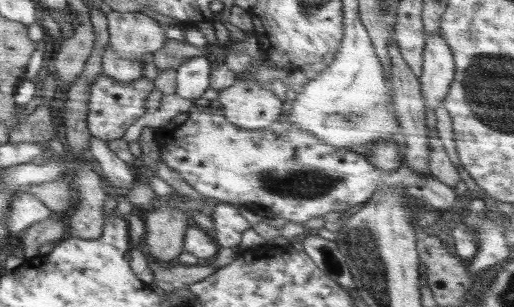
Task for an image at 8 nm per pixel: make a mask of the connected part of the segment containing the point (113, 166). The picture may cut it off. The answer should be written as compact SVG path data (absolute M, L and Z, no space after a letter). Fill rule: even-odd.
M91 135L89 138L89 150L95 161L101 165L101 169L105 174L105 183L111 186L131 190L138 178L131 172L123 160L107 147L107 141L98 139L97 136Z

